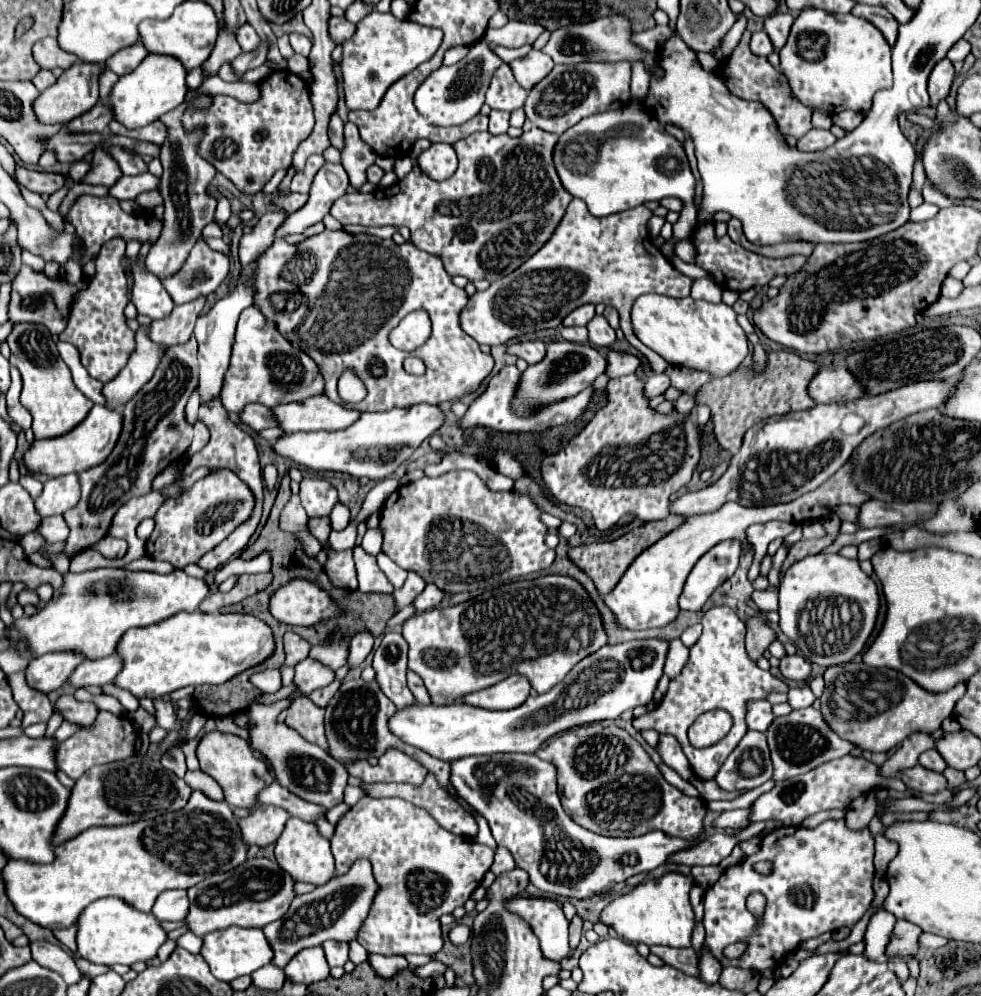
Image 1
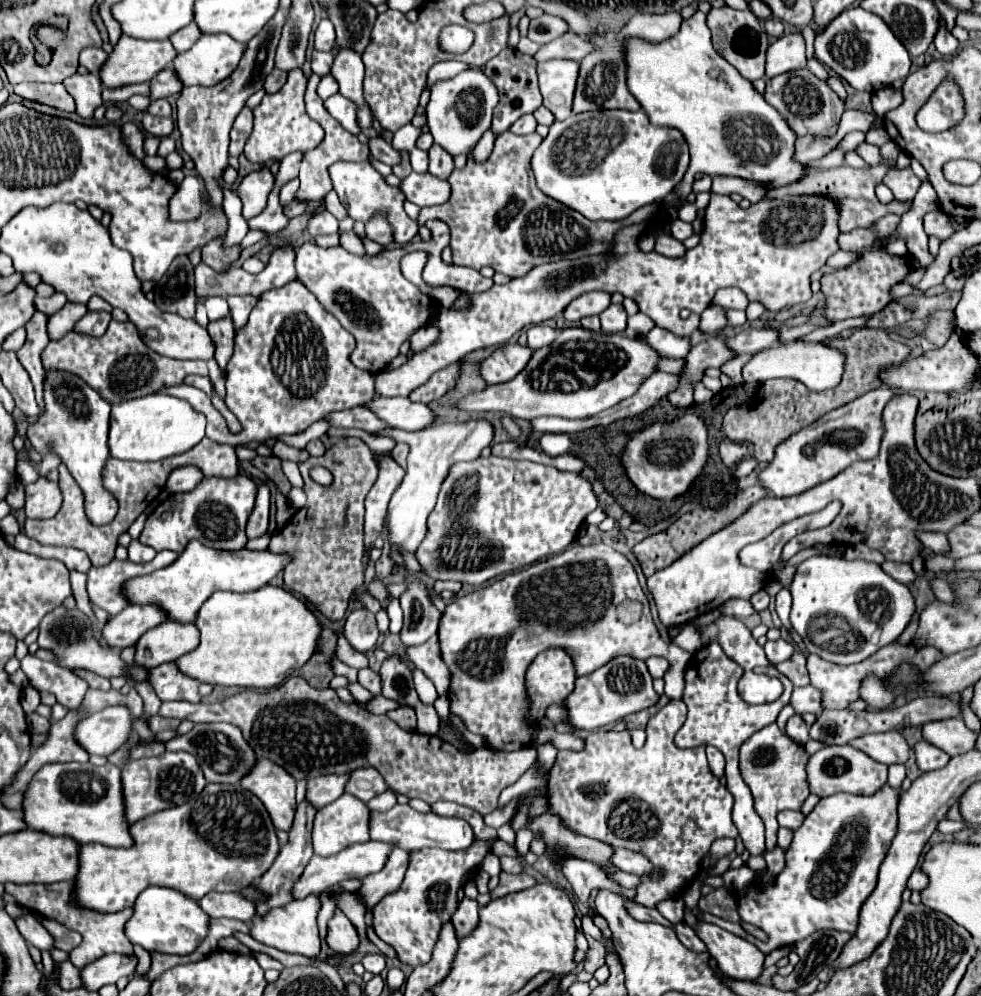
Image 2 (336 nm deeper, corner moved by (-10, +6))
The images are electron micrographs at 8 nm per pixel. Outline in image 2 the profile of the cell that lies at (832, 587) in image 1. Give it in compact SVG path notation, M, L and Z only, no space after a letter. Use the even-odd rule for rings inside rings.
M812 556L812 558L808 558L808 560L804 560L800 566L798 566L798 570L796 570L796 574L794 574L794 580L792 580L792 584L790 584L790 592L792 592L792 598L794 598L794 602L792 602L792 612L790 612L790 622L792 622L792 628L802 636L802 640L804 640L804 644L806 644L806 650L810 652L810 654L818 654L820 658L824 658L824 660L828 660L828 662L838 662L838 664L854 664L854 662L860 662L860 660L864 660L864 658L868 658L870 654L874 654L878 648L882 648L882 646L888 646L888 644L892 644L902 632L904 632L904 628L906 628L906 624L910 622L910 618L912 618L912 614L914 614L914 598L912 598L912 594L910 594L910 590L904 586L904 584L900 584L898 580L894 580L894 578L890 578L878 564L874 564L874 562L866 562L866 560L844 560L844 558L836 558L836 556ZM826 628L830 628L830 630L836 630L836 632L832 632L834 636L826 636L824 634L824 630Z

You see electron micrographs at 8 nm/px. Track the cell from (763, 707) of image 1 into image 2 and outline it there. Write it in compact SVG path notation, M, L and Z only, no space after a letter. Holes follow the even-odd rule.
M796 714L786 722L786 736L792 738L796 744L804 746L808 742L808 726L804 724L804 720Z

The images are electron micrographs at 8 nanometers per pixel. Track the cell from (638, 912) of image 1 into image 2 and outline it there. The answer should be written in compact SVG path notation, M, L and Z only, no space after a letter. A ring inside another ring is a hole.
M698 920L692 928L726 976L736 980L758 980L764 964L764 954L754 944L710 922Z

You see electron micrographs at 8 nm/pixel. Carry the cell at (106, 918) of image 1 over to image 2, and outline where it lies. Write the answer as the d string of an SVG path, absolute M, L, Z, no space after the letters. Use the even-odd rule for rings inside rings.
M150 886L142 890L132 910L134 912L124 926L124 934L132 944L138 944L148 952L190 954L208 932L208 916L202 912L202 908L192 898L170 888Z

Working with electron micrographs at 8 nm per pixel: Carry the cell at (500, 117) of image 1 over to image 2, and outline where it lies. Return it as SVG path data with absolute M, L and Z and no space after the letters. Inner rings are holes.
M524 114L510 126L510 130L514 134L530 134L536 130L536 118L532 114Z

